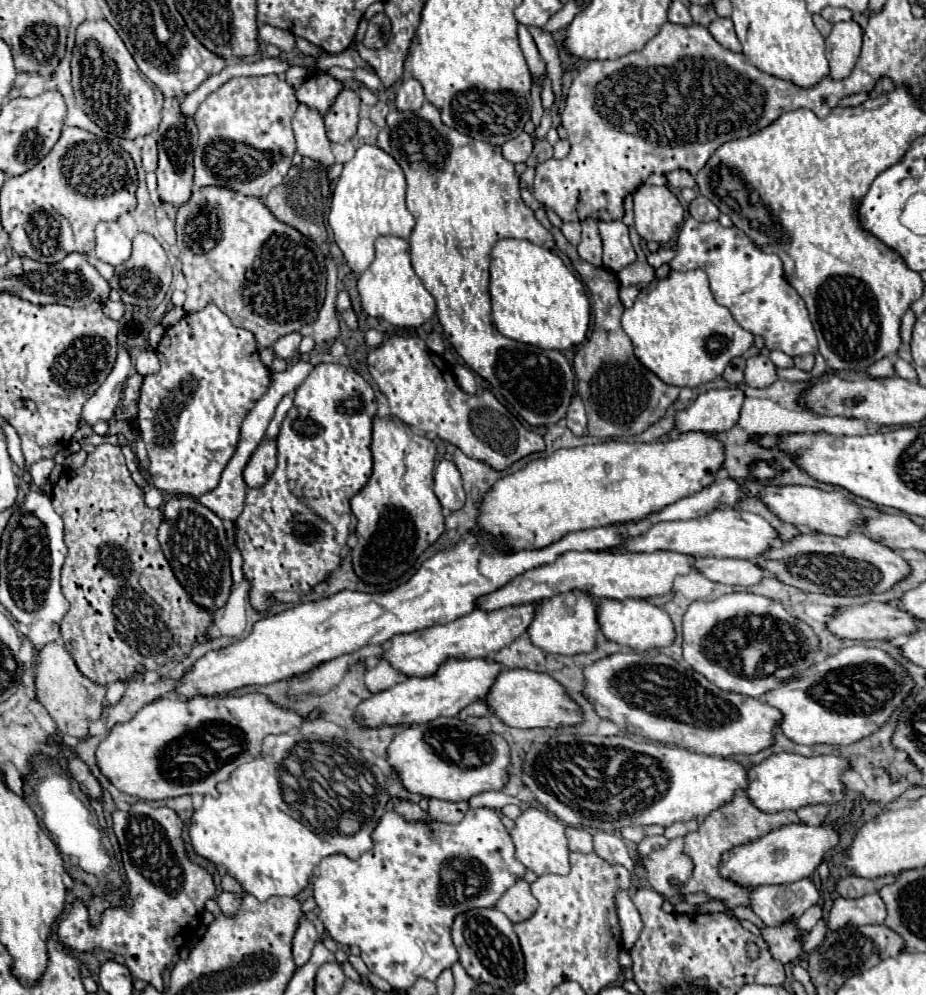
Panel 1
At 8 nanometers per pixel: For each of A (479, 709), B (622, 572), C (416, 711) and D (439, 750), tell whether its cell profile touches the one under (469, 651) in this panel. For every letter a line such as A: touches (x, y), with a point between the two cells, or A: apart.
A: apart
B: touches (505, 606)
C: touches (444, 662)
D: apart

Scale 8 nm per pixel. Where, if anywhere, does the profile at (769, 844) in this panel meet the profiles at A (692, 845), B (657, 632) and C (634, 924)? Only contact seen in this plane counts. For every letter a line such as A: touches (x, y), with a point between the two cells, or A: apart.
A: touches (742, 844)
B: apart
C: apart

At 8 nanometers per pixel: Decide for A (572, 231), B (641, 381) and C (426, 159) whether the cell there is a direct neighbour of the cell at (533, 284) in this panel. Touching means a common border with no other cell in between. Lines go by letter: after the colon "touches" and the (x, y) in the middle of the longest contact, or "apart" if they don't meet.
A: apart
B: touches (588, 299)
C: touches (490, 294)

